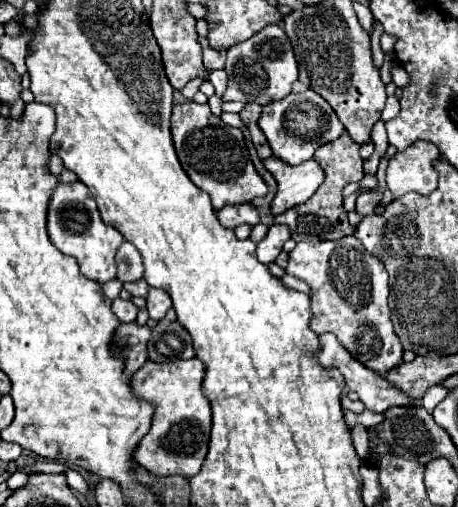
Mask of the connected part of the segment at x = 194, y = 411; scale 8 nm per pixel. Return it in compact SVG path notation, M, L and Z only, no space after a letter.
M199 358L177 360L173 364L147 360L139 372L133 374L133 392L145 400L155 402L151 430L135 450L137 462L149 472L161 476L181 474L191 478L201 470L211 434L211 404L201 388L203 376L205 364Z

